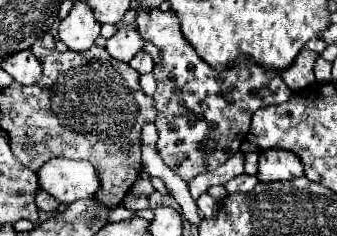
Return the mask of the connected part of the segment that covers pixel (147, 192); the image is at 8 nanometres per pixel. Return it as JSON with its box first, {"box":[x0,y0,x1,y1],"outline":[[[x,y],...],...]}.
{"box":[133,172,155,198],"outline":[[[143,172],[141,178],[137,178],[137,184],[133,184],[133,196],[135,196],[135,198],[137,198],[137,196],[151,196],[153,192],[155,192],[155,188],[151,186],[147,172]]]}

